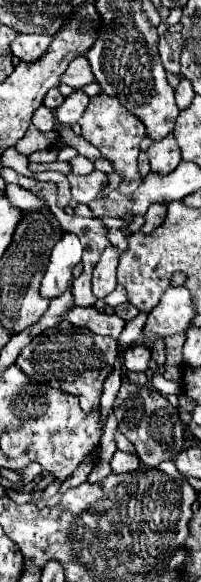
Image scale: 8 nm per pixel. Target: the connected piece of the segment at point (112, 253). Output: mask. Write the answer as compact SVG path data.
M109 245L93 269L93 295L97 299L105 299L115 289L115 285L117 285L117 281L115 281L117 261L119 261L119 253L113 245Z

